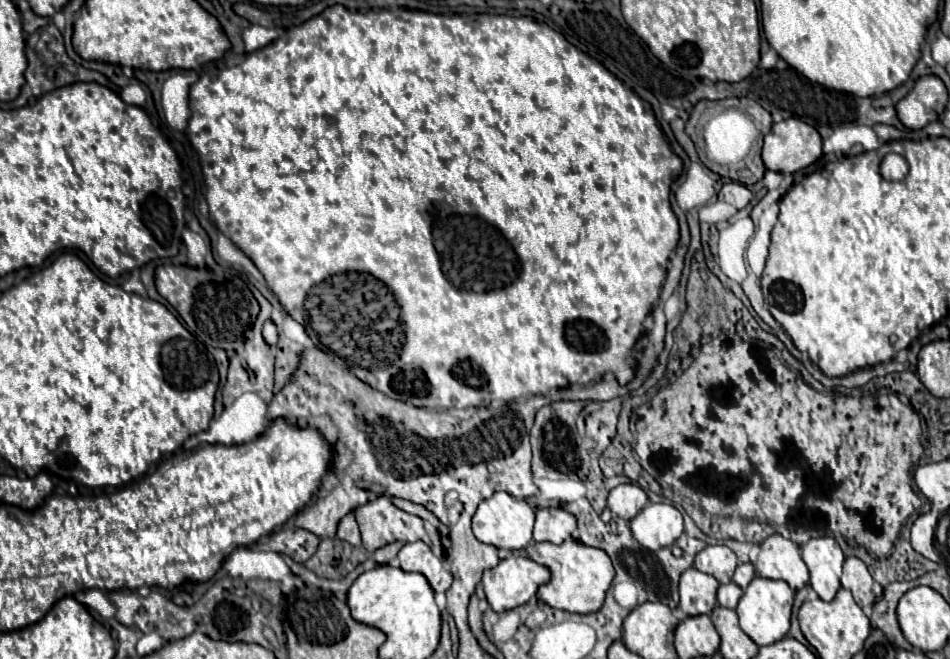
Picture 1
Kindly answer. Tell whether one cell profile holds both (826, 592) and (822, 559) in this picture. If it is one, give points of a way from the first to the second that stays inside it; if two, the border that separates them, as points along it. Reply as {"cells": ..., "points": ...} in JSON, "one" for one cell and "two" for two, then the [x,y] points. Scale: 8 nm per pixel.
{"cells":"one","points":[[823,589]]}

